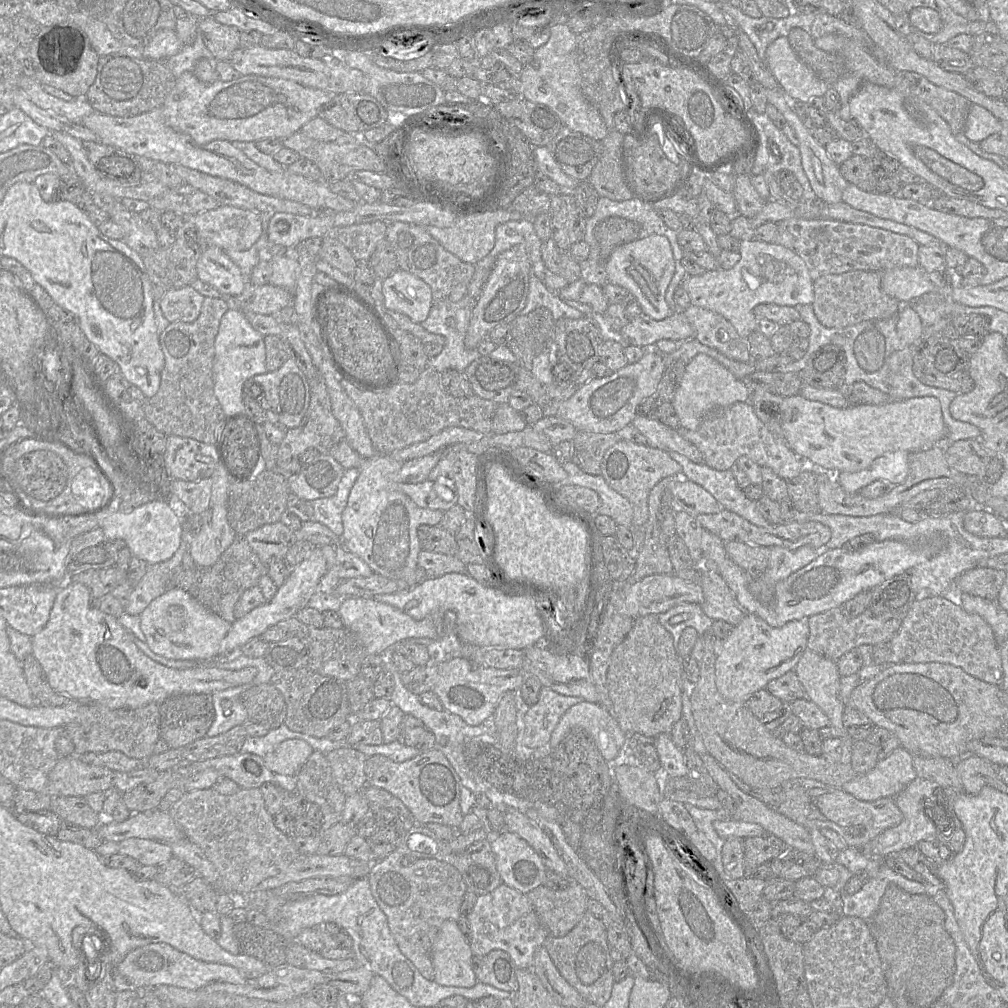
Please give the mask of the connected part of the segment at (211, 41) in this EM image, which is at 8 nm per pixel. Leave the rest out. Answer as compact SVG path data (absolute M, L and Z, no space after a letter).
M213 16L198 20L199 32L205 45L214 56L214 60L228 60L240 47L240 30L236 27L222 24Z

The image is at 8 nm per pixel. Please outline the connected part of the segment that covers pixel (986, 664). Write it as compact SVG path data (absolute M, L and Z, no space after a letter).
M945 596L916 600L902 617L901 626L889 644L890 664L947 663L960 667L979 680L1001 687L1002 658L991 627L981 616L965 611Z

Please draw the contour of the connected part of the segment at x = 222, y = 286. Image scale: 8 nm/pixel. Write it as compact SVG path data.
M212 245L198 259L197 275L199 280L211 285L227 298L240 295L247 278L225 250Z

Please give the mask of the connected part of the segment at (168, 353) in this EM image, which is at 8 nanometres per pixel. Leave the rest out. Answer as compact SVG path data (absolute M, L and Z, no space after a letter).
M204 297L200 314L193 322L172 322L159 334L164 355L157 393L143 403L144 418L168 435L192 438L218 446L227 417L213 391L212 367L215 337L222 316L231 307L227 298Z

